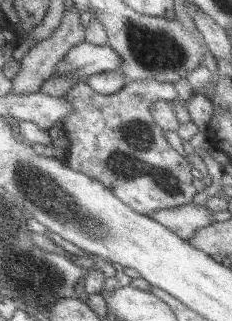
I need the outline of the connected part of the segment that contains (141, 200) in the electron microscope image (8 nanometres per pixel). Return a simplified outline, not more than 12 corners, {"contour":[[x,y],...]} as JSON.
{"contour":[[172,83],[60,98],[68,169],[143,216],[191,202],[190,164],[148,110]]}

